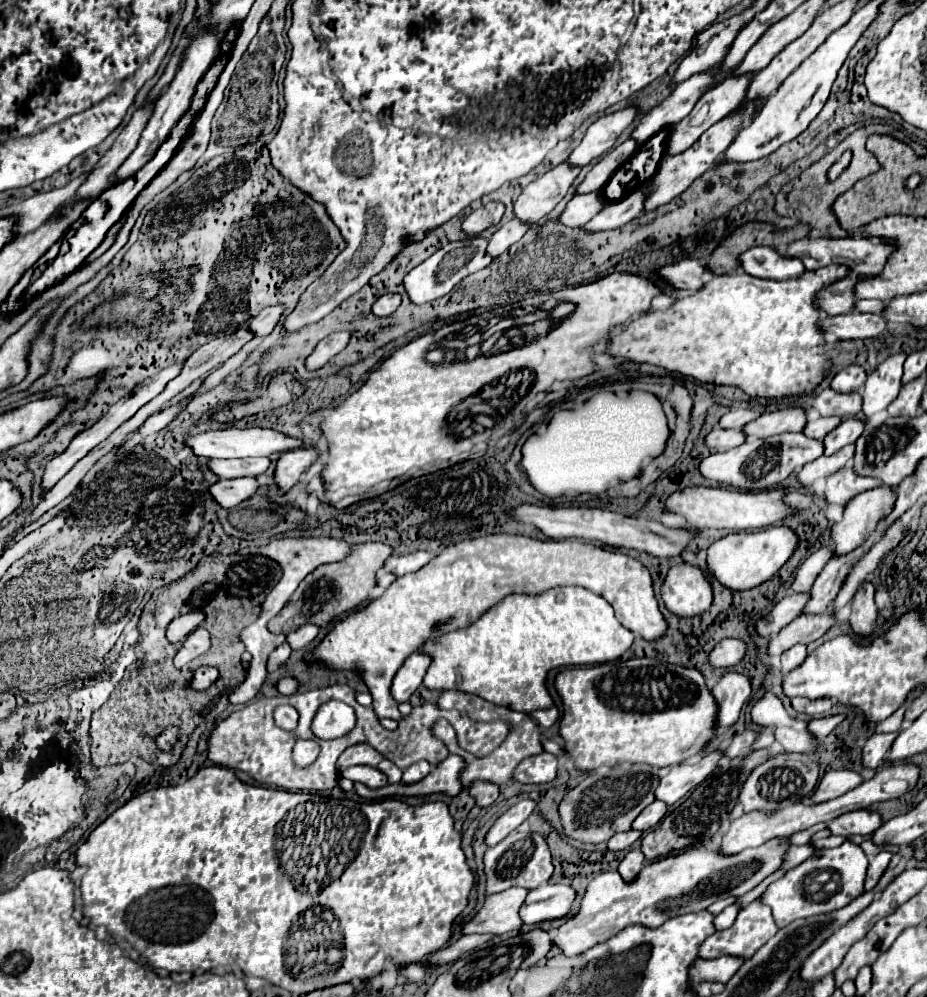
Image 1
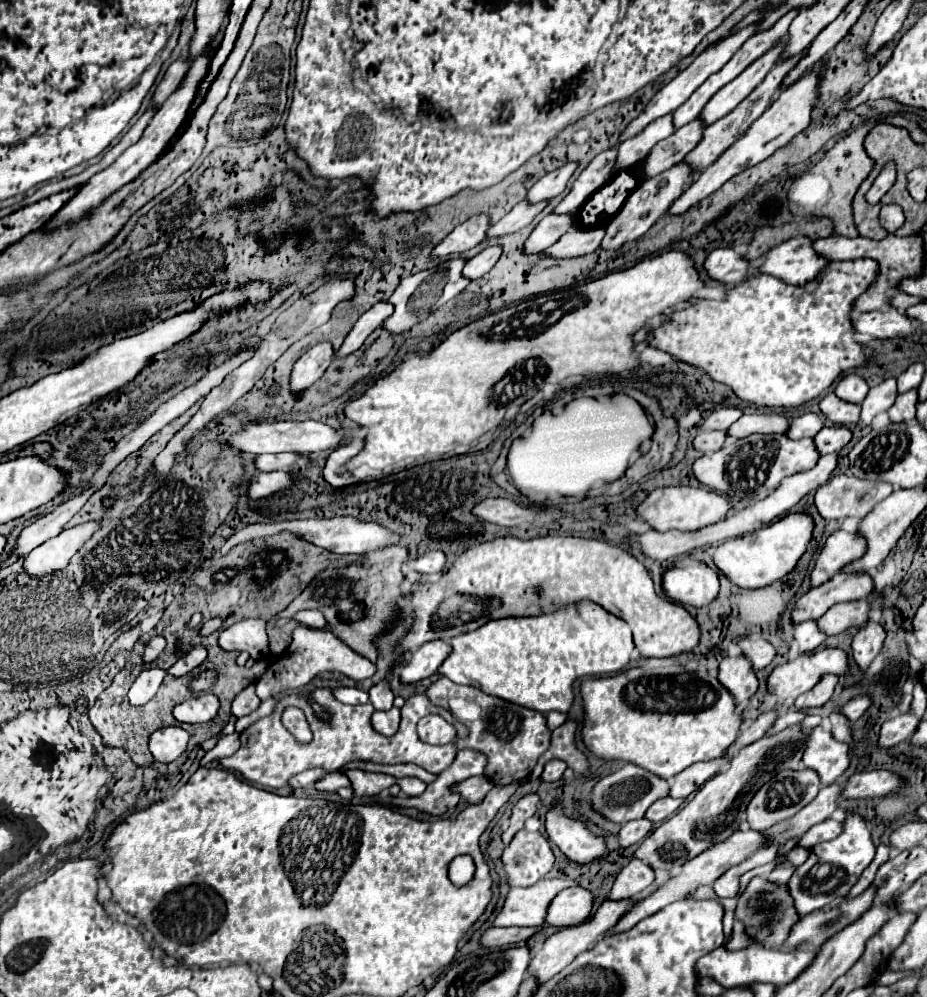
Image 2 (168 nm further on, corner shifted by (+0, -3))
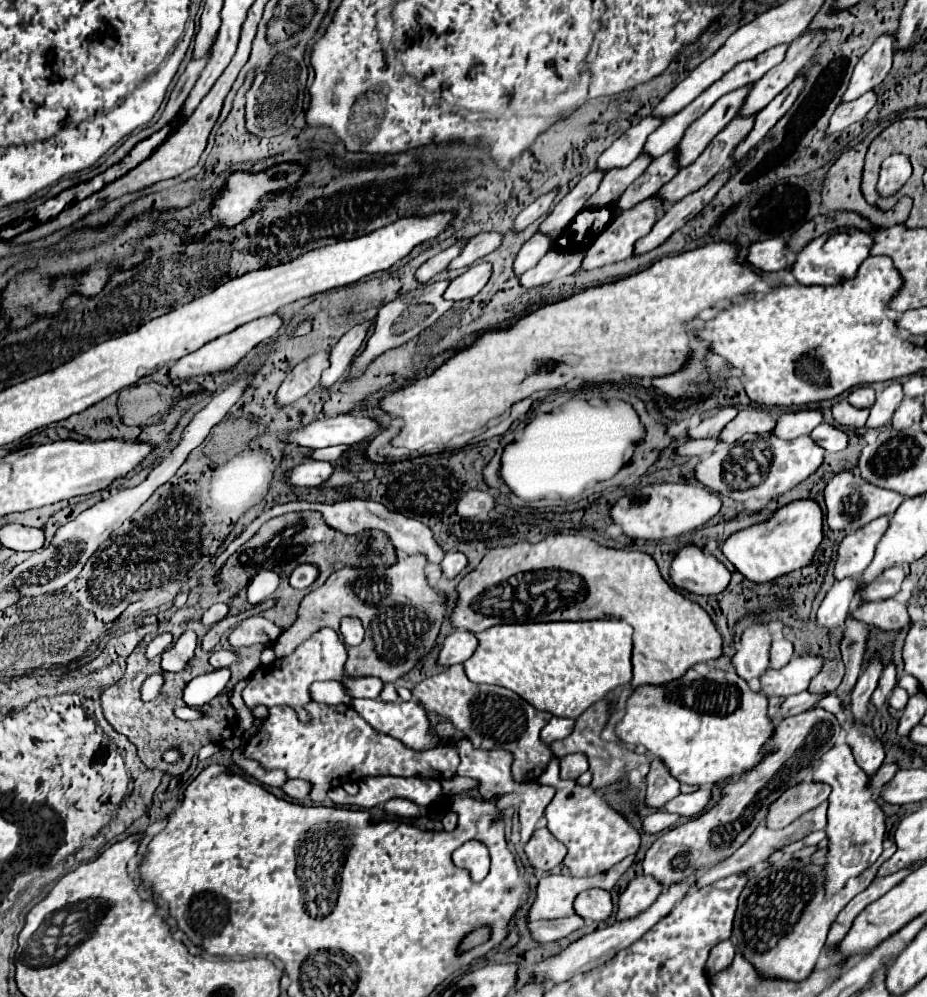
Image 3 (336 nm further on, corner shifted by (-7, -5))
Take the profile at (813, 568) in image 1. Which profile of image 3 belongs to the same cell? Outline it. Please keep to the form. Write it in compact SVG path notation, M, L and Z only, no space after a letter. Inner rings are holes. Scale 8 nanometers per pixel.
M879 517L867 527L857 529L855 533L847 535L837 551L837 563L835 563L835 579L845 579L845 577L859 577L863 571L869 567L875 547L883 533L889 527L889 517Z

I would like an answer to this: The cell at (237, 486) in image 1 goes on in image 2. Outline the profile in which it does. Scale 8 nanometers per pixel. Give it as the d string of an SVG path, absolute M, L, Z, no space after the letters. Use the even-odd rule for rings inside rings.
M272 471L272 473L258 473L248 481L248 499L262 499L268 497L284 487L290 487L292 479L290 473Z

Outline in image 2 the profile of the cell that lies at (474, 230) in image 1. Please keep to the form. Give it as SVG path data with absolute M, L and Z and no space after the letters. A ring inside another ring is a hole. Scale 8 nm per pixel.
M472 217L472 221L464 221L464 225L458 225L436 249L434 253L438 257L446 257L452 253L464 253L478 243L484 241L486 231L490 227L488 217Z

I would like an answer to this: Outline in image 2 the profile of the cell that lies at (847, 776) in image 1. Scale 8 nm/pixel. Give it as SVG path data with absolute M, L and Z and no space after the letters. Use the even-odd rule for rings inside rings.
M890 771L856 773L848 779L840 799L850 797L882 797L902 787L902 779Z

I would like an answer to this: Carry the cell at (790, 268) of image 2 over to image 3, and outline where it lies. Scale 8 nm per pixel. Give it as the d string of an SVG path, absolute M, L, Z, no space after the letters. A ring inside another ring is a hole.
M839 227L831 233L813 239L807 247L803 247L795 257L791 271L795 279L803 285L839 285L841 281L853 279L857 275L857 269L869 257L871 247L873 237L869 233L857 227Z

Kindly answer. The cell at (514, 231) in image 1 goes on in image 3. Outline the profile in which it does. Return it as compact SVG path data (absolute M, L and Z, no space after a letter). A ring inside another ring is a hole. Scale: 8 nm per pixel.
M489 263L473 265L463 275L459 275L457 279L453 279L449 283L447 291L443 293L443 299L449 299L449 301L471 299L481 291L481 287L489 281L489 277L491 277L491 265Z

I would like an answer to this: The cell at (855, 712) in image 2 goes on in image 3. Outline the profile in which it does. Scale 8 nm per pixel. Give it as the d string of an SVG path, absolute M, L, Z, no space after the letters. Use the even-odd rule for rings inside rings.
M891 663L891 665L887 665L885 671L881 673L881 679L879 679L879 685L877 685L877 689L875 689L873 697L871 697L871 703L873 703L875 707L881 707L881 705L887 701L887 697L889 697L889 693L893 691L895 685L897 685L897 671L895 671L895 665Z

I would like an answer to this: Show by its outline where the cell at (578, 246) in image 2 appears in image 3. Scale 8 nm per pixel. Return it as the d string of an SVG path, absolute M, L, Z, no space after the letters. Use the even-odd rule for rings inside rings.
M551 249L535 267L531 267L519 277L519 285L523 285L525 289L535 289L551 283L553 279L573 275L575 271L579 271L581 259L583 259L583 253L579 251L567 253L567 251Z

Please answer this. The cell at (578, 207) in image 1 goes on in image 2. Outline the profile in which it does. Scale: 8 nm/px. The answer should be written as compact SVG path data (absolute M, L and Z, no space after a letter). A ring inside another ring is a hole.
M546 215L526 241L526 253L538 253L554 245L574 225L574 215Z

